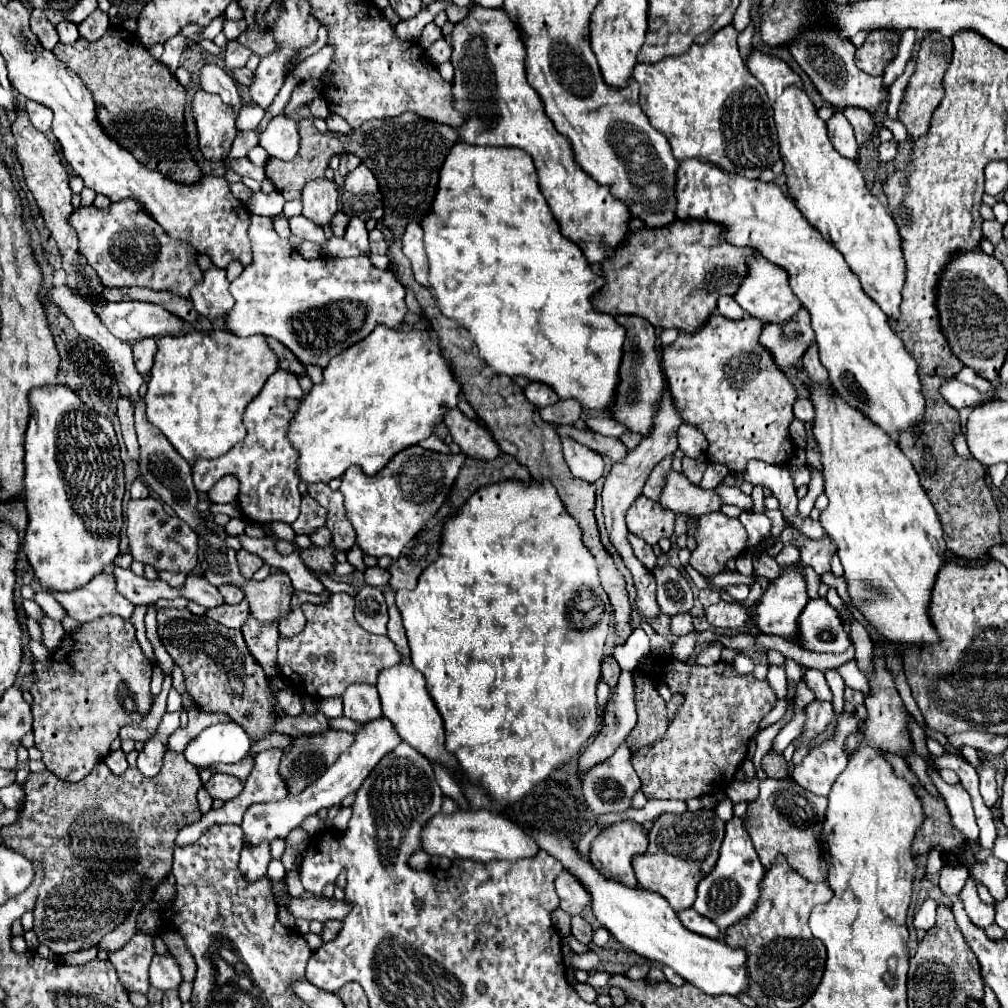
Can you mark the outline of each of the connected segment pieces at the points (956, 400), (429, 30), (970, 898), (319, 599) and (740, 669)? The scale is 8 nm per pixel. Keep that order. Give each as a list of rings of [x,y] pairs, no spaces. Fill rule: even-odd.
[[[949,379],[943,387],[941,387],[941,395],[947,399],[949,405],[953,405],[955,409],[963,409],[963,407],[975,407],[987,401],[987,395],[957,381],[957,379]]]
[[[429,23],[429,25],[425,25],[425,29],[423,29],[423,33],[421,33],[421,39],[419,39],[419,45],[423,47],[423,49],[427,49],[431,43],[435,43],[437,39],[443,39],[443,33],[441,33],[441,29],[435,25],[435,23]]]
[[[967,881],[967,883],[965,883],[963,891],[959,893],[959,899],[963,901],[963,907],[965,907],[969,919],[971,919],[977,927],[985,929],[985,927],[989,927],[989,925],[995,923],[995,905],[985,905],[985,903],[979,899],[977,887],[973,885],[973,881]]]
[[[295,591],[295,593],[293,593],[293,599],[291,599],[291,613],[281,619],[279,633],[285,635],[285,637],[293,637],[295,633],[301,633],[303,627],[305,627],[305,615],[303,615],[303,611],[301,611],[303,601],[313,601],[315,605],[321,605],[321,603],[325,603],[329,597],[331,597],[329,591],[325,591],[325,593],[321,593],[321,595],[313,595],[313,593],[305,593],[305,591]]]
[[[741,652],[735,656],[732,665],[739,675],[752,673],[755,667],[751,658]]]

